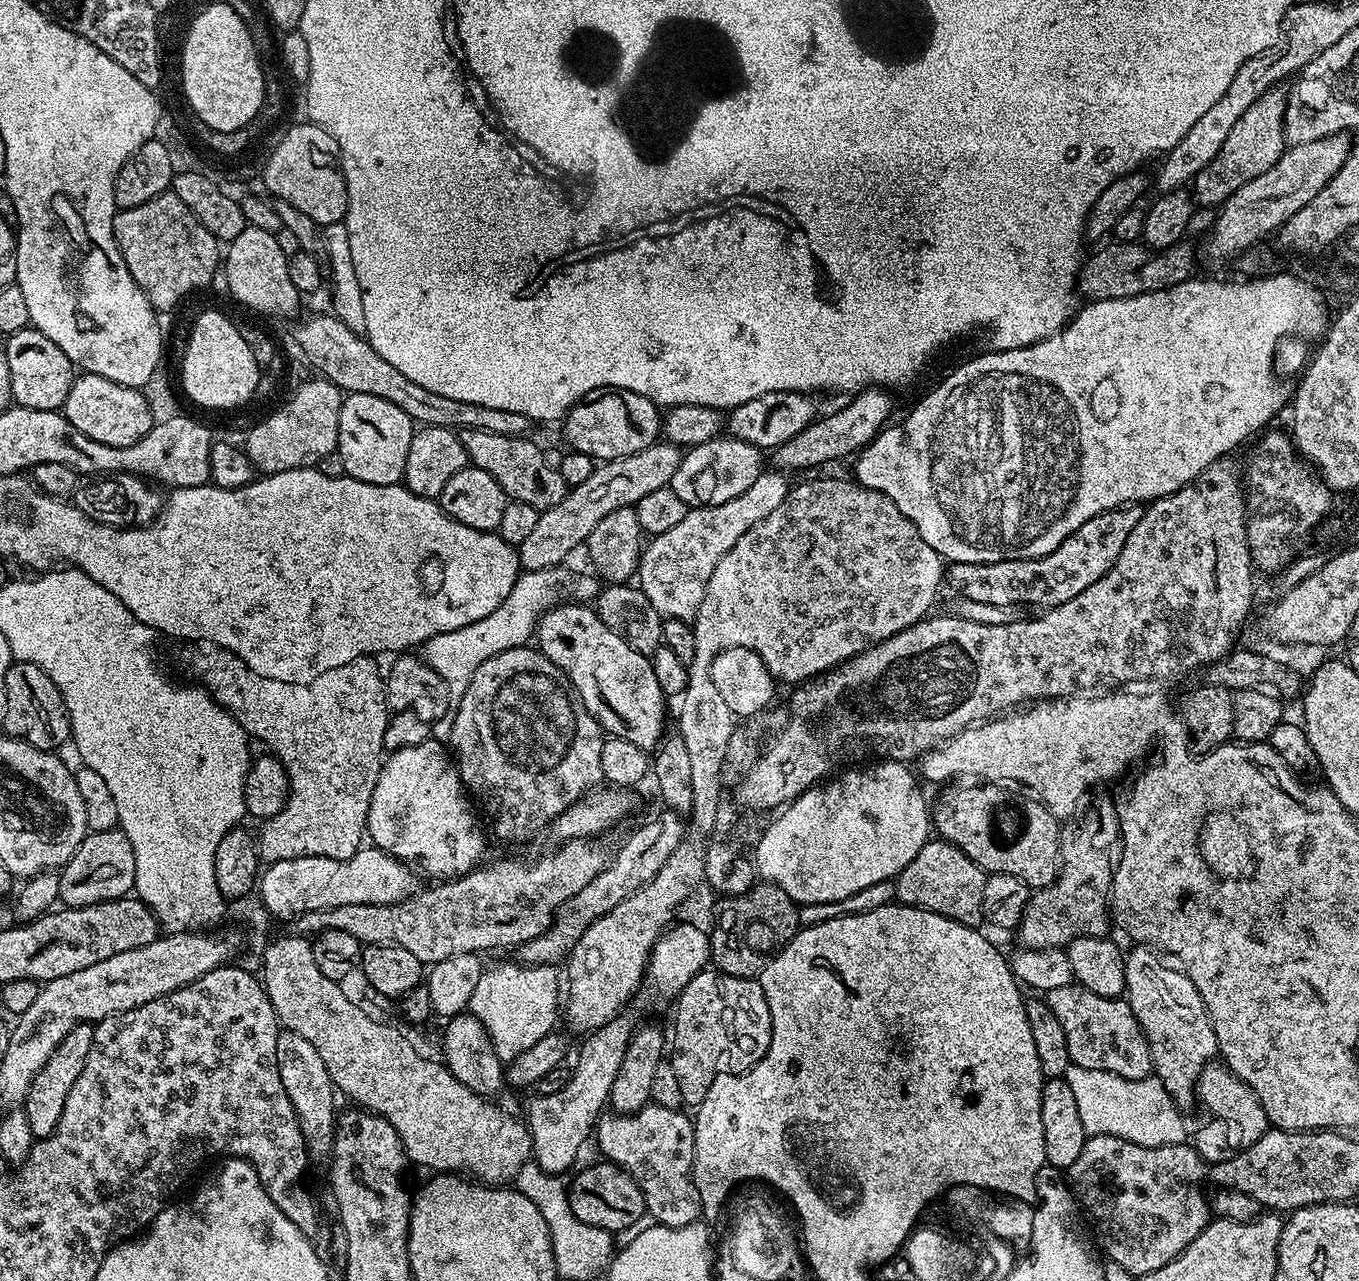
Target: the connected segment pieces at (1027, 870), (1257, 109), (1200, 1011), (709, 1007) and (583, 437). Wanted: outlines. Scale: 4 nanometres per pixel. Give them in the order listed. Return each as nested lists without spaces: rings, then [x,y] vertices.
[[[992,782],[973,784],[973,788],[949,787],[936,804],[934,800],[930,820],[935,835],[958,846],[985,873],[1017,876],[1032,890],[1054,883],[1062,856],[1057,817],[1039,799],[1023,800]]]
[[[1273,90],[1262,94],[1234,122],[1234,130],[1230,130],[1226,142],[1222,142],[1222,150],[1214,154],[1210,166],[1203,168],[1194,181],[1194,200],[1197,205],[1204,208],[1215,209],[1217,206],[1223,206],[1234,194],[1234,190],[1242,190],[1250,178],[1258,178],[1258,174],[1266,174],[1274,162],[1286,151],[1286,141],[1284,139],[1284,101],[1285,93],[1280,90]]]
[[[1136,946],[1132,953],[1124,956],[1124,991],[1130,1010],[1134,1010],[1134,1018],[1138,1018],[1146,1034],[1146,1042],[1150,1046],[1152,1071],[1156,1079],[1162,1082],[1162,1086],[1166,1086],[1177,1108],[1188,1110],[1188,1107],[1192,1103],[1195,1105],[1198,1100],[1199,1076],[1208,1064],[1217,1059],[1216,1031],[1202,1002],[1202,994],[1198,994],[1194,982],[1190,982],[1190,978],[1179,967],[1171,968],[1167,962],[1169,963],[1159,951],[1148,946]]]
[[[705,970],[690,978],[690,982],[676,997],[674,1007],[676,1021],[672,1024],[672,1032],[670,1028],[670,1059],[674,1074],[678,1074],[678,1086],[682,1086],[685,1105],[700,1105],[716,1076],[743,1074],[768,1053],[772,1037],[772,1015],[766,1002],[766,994],[762,994],[759,979]]]
[[[605,388],[579,400],[568,410],[562,421],[567,447],[573,452],[581,452],[597,462],[607,462],[638,454],[662,436],[662,412],[650,398],[634,394],[625,388]]]

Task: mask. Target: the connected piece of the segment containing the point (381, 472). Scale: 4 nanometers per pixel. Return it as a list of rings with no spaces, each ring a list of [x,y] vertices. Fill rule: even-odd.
[[[347,393],[342,402],[342,414],[338,418],[336,443],[336,451],[346,466],[346,476],[378,486],[401,483],[413,431],[414,421],[398,406],[394,406],[394,402],[374,398],[374,394]]]

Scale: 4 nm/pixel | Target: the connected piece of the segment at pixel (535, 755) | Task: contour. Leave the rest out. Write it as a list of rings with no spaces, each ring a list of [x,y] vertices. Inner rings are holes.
[[[535,647],[511,648],[494,654],[494,658],[482,662],[482,666],[478,666],[478,670],[474,670],[474,678],[470,678],[470,686],[466,686],[466,694],[462,694],[462,698],[455,705],[451,720],[452,744],[450,743],[450,748],[454,753],[455,763],[460,769],[460,782],[474,797],[475,803],[479,805],[482,812],[482,807],[484,807],[483,815],[485,817],[488,815],[492,819],[492,832],[500,840],[528,840],[531,836],[538,835],[543,828],[545,831],[552,821],[562,815],[574,801],[580,799],[585,792],[597,787],[604,780],[602,772],[602,746],[606,739],[604,729],[592,717],[590,710],[586,710],[586,706],[580,700],[580,695],[576,693],[574,686],[568,680],[568,675],[558,666],[554,666],[554,662],[550,662],[550,658],[546,658]]]

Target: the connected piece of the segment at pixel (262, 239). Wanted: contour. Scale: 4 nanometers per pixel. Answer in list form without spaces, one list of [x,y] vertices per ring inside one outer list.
[[[247,227],[227,245],[222,276],[228,279],[228,288],[238,303],[264,316],[292,316],[300,308],[302,293],[290,282],[288,258],[282,254],[274,232]]]

